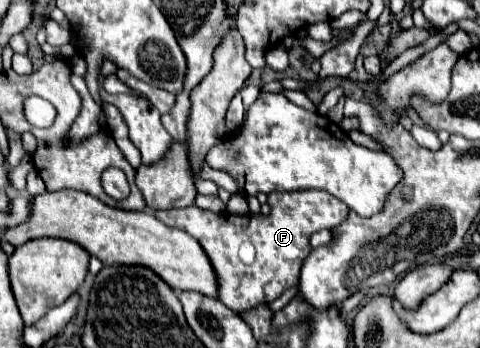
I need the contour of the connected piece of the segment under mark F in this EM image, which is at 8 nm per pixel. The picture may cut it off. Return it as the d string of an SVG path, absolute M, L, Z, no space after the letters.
M304 189L304 191L292 191L292 193L270 193L268 203L272 213L268 217L264 215L230 215L230 213L210 213L202 211L194 205L184 209L158 209L154 215L168 227L176 227L192 235L204 249L206 257L212 263L212 269L216 273L216 285L218 285L218 299L230 307L236 313L242 313L250 307L256 307L258 303L272 303L276 297L280 297L288 287L296 285L300 279L300 267L304 259L310 255L312 247L308 243L308 235L316 233L320 229L332 229L342 223L348 215L348 207L334 199L332 195L326 195L326 191L318 189Z

